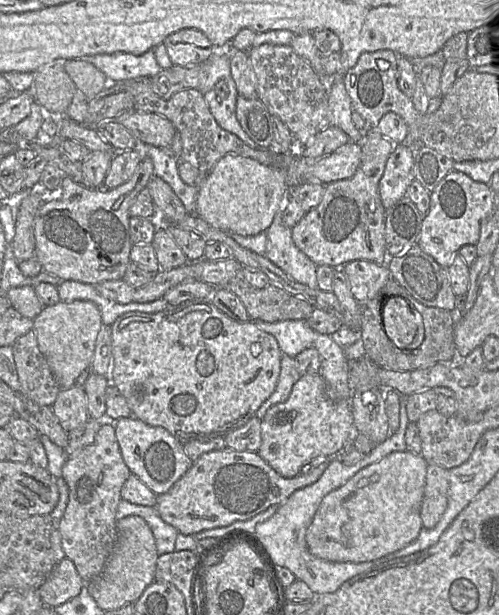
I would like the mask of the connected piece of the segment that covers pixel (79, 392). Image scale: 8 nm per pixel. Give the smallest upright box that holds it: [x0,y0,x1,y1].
[52,384,90,433]

